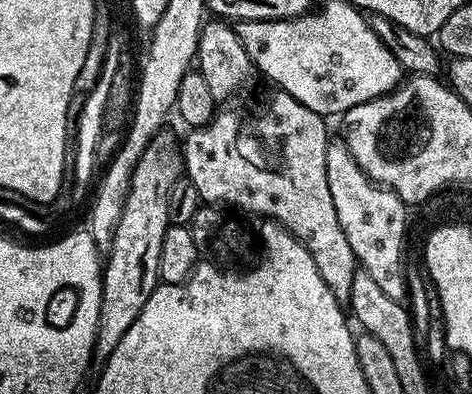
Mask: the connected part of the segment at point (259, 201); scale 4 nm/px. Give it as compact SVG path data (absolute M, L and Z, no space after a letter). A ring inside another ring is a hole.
M277 89L272 93L276 94L270 95L257 110L221 109L207 126L195 127L189 133L192 135L185 140L184 146L182 142L183 173L192 181L194 188L198 188L198 196L205 203L223 204L225 207L227 207L226 205L237 206L238 209L249 210L252 214L261 214L261 219L271 220L278 226L285 226L304 245L306 252L310 252L310 256L314 256L314 264L318 264L318 272L322 276L322 280L326 280L326 288L330 292L334 292L336 299L346 300L350 296L351 281L358 271L358 263L354 256L354 248L350 248L350 240L346 240L346 232L342 232L342 224L338 224L338 212L334 212L334 196L330 196L330 184L326 184L326 152L330 145L330 139L328 139L328 126L324 123L327 122L325 115L306 108L306 104L294 100L294 96L290 96L285 90Z

